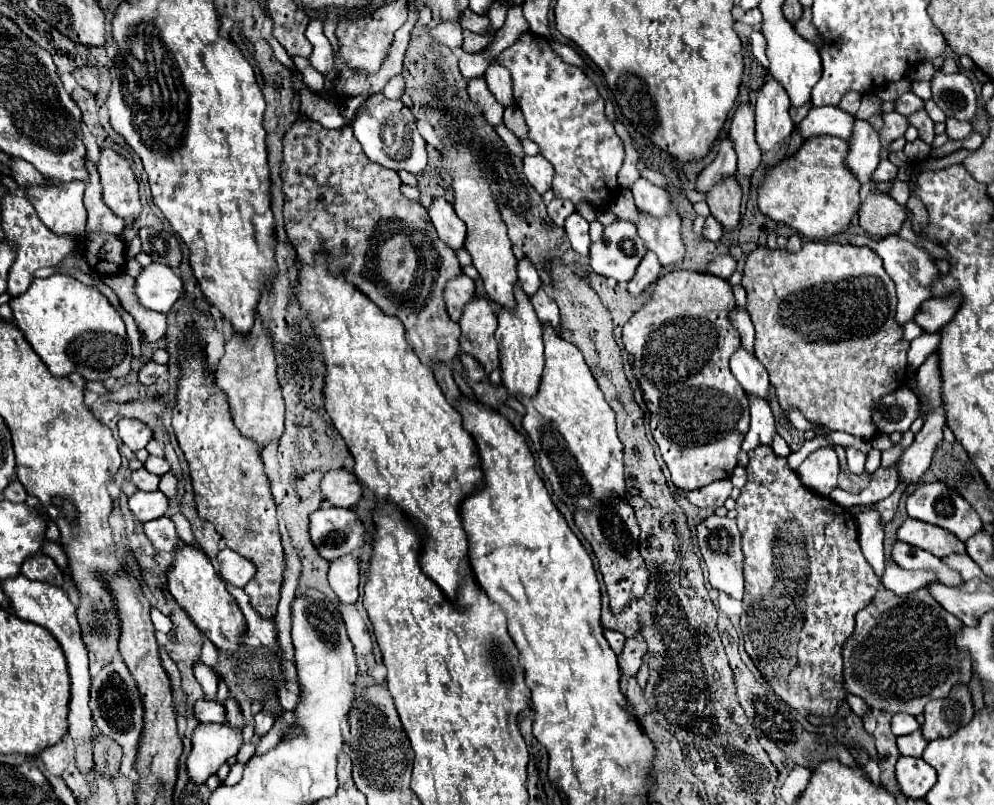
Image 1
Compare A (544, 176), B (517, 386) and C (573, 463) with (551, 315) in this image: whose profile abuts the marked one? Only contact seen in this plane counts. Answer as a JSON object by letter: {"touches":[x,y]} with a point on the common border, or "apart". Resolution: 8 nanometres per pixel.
{"A":"apart","B":{"touches":[535,310]},"C":{"touches":[551,325]}}

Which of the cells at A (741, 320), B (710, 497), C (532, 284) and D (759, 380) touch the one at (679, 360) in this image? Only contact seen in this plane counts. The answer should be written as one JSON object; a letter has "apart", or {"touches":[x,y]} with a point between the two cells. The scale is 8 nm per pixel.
{"A":{"touches":[733,326]},"B":{"touches":[707,484]},"C":"apart","D":{"touches":[733,374]}}

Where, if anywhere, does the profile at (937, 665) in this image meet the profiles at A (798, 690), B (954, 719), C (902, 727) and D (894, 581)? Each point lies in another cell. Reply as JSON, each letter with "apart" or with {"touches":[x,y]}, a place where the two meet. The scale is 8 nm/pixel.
{"A":{"touches":[849,636]},"B":{"touches":[939,698]},"C":{"touches":[905,713]},"D":{"touches":[903,594]}}

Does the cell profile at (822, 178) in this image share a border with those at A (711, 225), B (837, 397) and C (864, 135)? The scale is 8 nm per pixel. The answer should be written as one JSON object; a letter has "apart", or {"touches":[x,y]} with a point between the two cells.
{"A":"apart","B":{"touches":[819,239]},"C":{"touches":[847,168]}}

